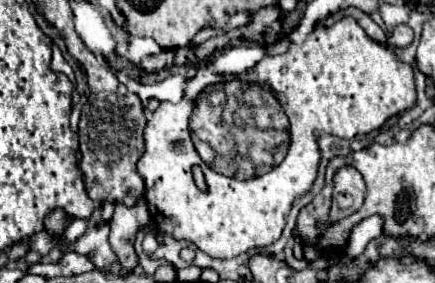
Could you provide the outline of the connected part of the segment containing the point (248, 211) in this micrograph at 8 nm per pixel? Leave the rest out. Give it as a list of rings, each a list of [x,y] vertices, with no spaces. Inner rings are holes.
[[[343,17],[331,27],[317,27],[303,45],[291,45],[285,55],[269,57],[265,55],[255,69],[247,71],[245,75],[237,75],[241,81],[247,81],[251,85],[261,85],[265,89],[271,89],[277,95],[277,101],[281,103],[285,115],[291,123],[291,145],[287,151],[287,157],[281,165],[273,167],[267,175],[239,181],[233,177],[225,177],[211,167],[207,167],[199,153],[193,147],[191,133],[189,133],[189,117],[191,117],[191,105],[187,101],[193,101],[203,89],[219,83],[219,77],[211,71],[211,65],[197,69],[197,75],[189,81],[185,89],[185,97],[181,103],[161,103],[157,111],[149,117],[143,139],[145,139],[145,153],[137,161],[137,173],[145,181],[145,199],[151,213],[153,223],[173,235],[175,239],[185,239],[195,243],[203,253],[219,259],[231,259],[237,257],[249,249],[255,247],[267,247],[275,243],[281,237],[281,231],[285,227],[285,217],[289,215],[289,209],[293,201],[301,195],[305,195],[315,177],[319,167],[319,147],[317,147],[317,131],[325,131],[333,137],[353,139],[355,135],[367,135],[373,129],[379,129],[391,115],[403,115],[417,99],[415,95],[415,83],[413,83],[413,69],[397,59],[393,49],[379,45],[367,37],[367,33],[361,29],[361,25],[353,17]],[[193,165],[199,165],[205,173],[209,191],[203,193],[195,181],[193,181]]]

